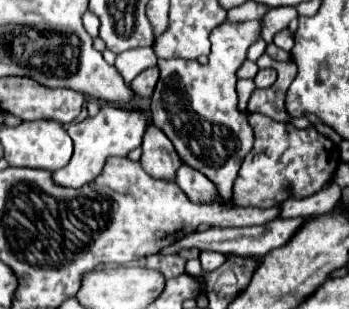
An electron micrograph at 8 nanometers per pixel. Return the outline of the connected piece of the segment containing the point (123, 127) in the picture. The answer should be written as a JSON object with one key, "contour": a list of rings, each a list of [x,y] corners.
{"contour":[[[103,106],[97,116],[71,124],[67,132],[75,144],[75,152],[65,168],[53,172],[53,182],[65,188],[81,188],[93,182],[101,174],[109,156],[127,156],[131,150],[135,150],[141,144],[145,128],[147,128],[147,120],[141,112],[117,108],[117,106]]]}

